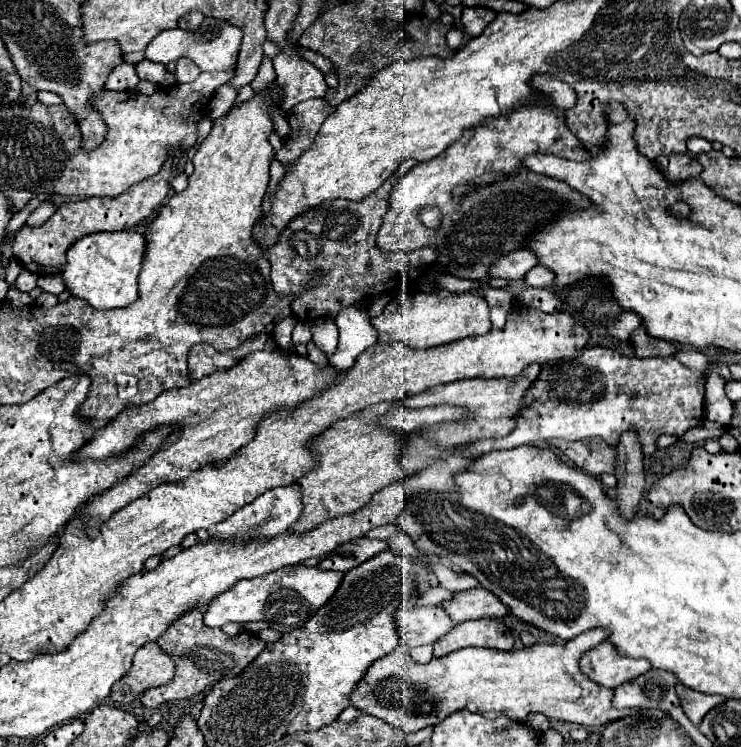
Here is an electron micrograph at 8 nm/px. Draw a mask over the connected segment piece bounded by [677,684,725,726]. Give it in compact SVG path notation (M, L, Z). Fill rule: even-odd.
M677 684L677 696L681 700L683 712L695 726L699 726L699 722L711 708L715 708L717 704L721 704L725 700L723 696L711 696L711 694L703 694L703 692L685 688L683 684Z

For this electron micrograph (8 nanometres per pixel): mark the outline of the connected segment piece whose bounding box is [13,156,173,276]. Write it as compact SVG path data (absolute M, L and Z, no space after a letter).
M169 156L159 174L147 178L141 184L131 186L119 198L85 198L79 202L63 204L41 228L23 226L13 238L13 256L33 274L51 276L59 274L65 268L65 252L75 240L93 234L93 232L113 232L131 228L147 218L153 210L163 204L170 190L170 178L173 172L173 156Z

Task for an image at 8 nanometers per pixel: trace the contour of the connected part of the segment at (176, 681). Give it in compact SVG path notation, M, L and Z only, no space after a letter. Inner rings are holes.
M201 604L197 608L193 608L193 612L185 612L185 616L177 618L165 630L165 636L161 636L157 640L157 644L163 652L169 652L169 656L173 656L175 678L165 686L149 688L147 692L143 692L143 696L141 696L143 708L157 708L163 702L193 698L193 696L201 694L207 686L217 684L221 678L233 678L235 674L239 674L265 648L265 642L261 642L251 632L239 632L237 636L227 636L221 628L205 626Z

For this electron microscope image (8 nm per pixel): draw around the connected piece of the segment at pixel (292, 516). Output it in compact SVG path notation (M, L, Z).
M297 484L281 486L265 492L255 502L239 508L229 520L223 520L221 524L209 528L211 540L223 540L223 538L237 538L237 536L257 536L257 540L269 540L273 536L279 536L285 532L301 514L301 488Z

